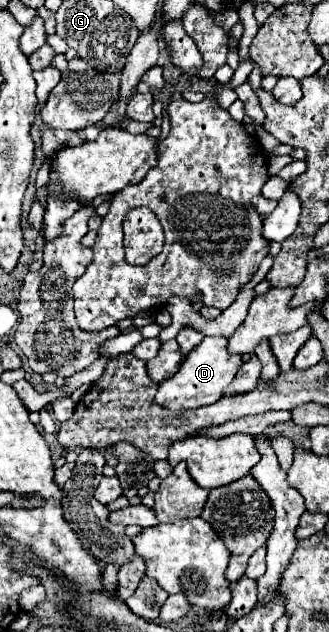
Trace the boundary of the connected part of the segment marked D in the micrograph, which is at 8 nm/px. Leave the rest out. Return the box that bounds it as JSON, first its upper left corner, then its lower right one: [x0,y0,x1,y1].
[156,338,242,412]

